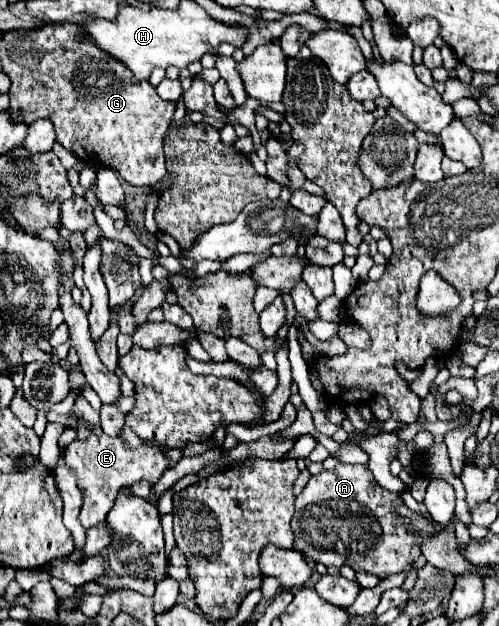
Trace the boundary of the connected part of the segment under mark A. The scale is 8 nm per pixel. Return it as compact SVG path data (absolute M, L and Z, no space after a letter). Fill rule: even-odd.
M339 464L333 470L323 470L321 474L311 476L295 500L293 546L305 560L335 568L351 566L355 572L367 572L377 578L387 578L389 574L407 570L421 556L421 544L443 532L445 526L433 524L431 518L409 510L399 494L381 488L367 464Z

